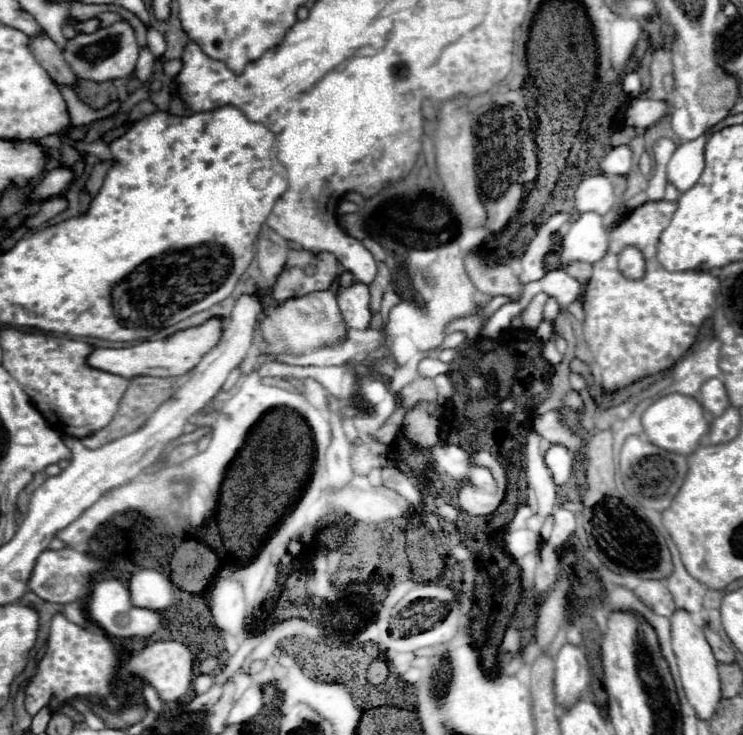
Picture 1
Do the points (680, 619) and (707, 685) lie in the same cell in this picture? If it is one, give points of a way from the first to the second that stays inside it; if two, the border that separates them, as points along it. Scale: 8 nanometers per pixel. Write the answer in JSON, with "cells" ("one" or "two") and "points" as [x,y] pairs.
{"cells":"one","points":[[693,652]]}

